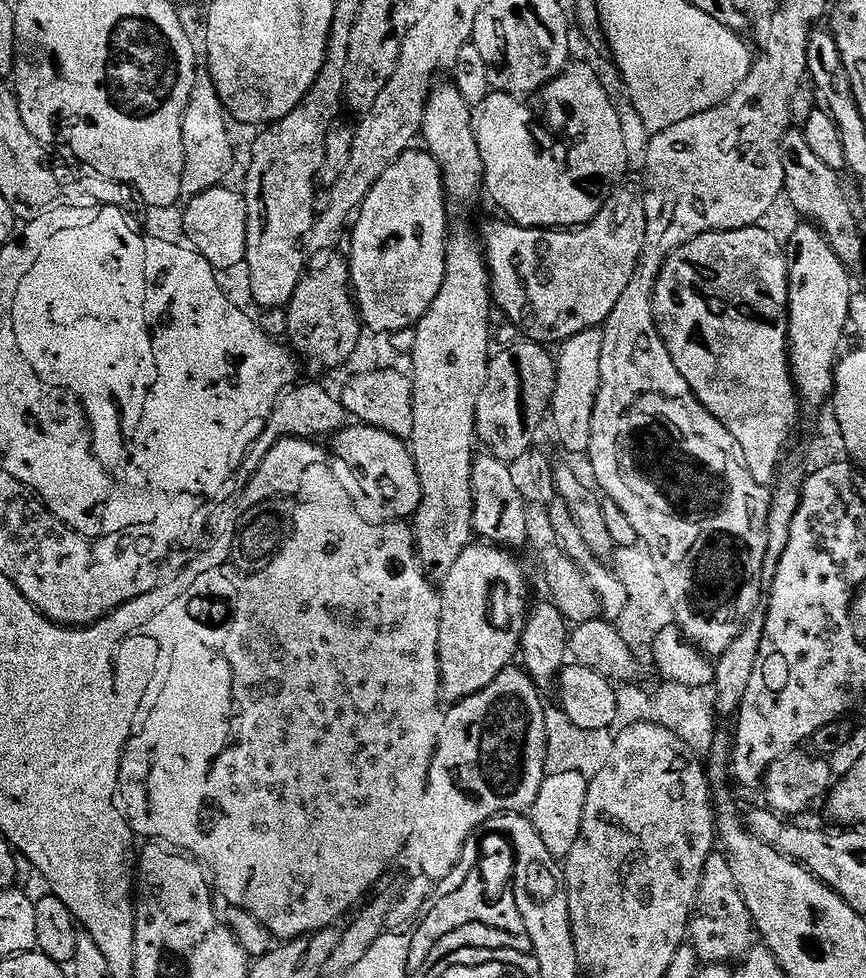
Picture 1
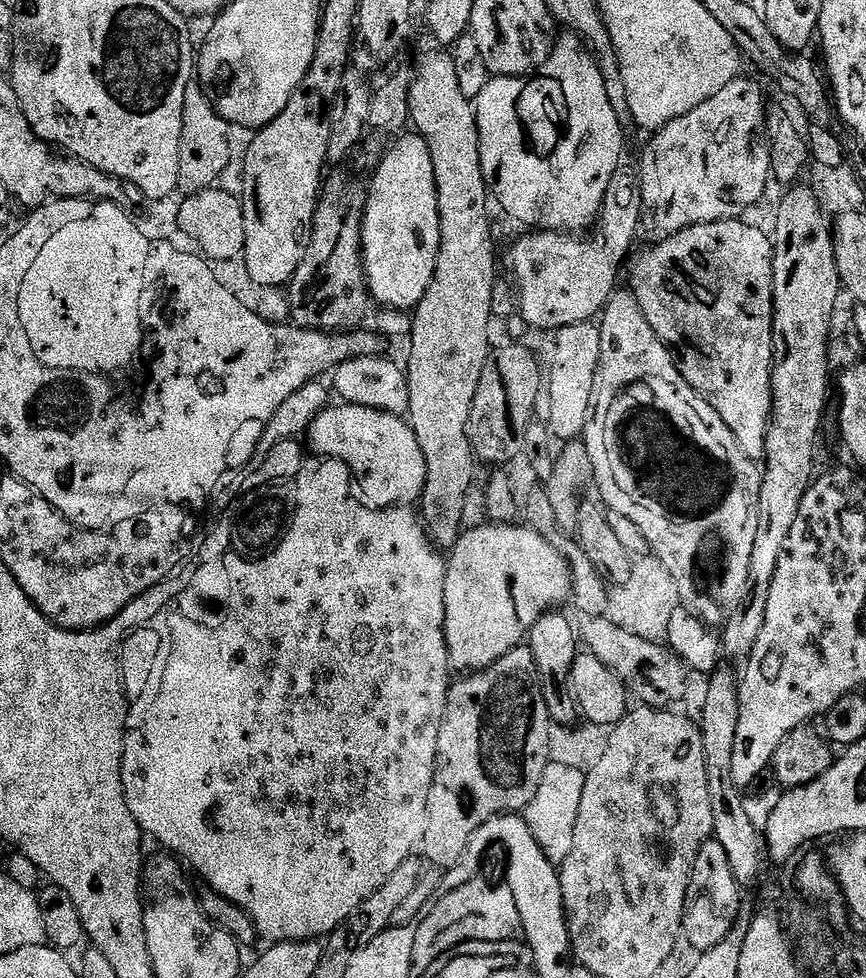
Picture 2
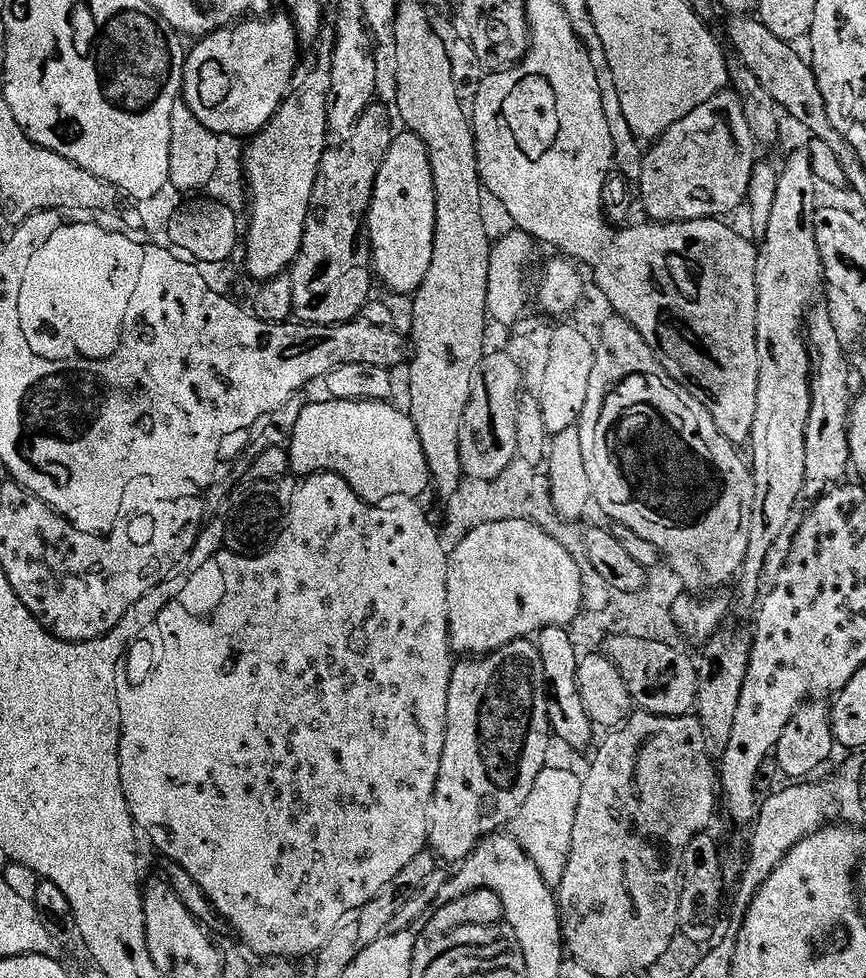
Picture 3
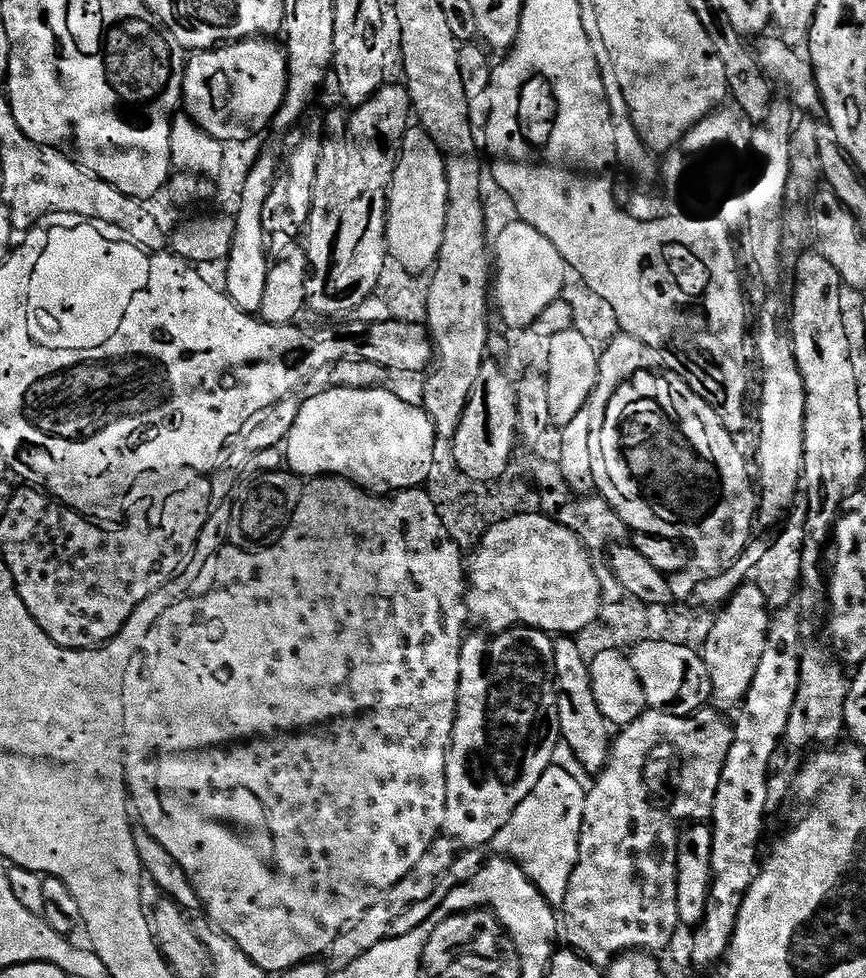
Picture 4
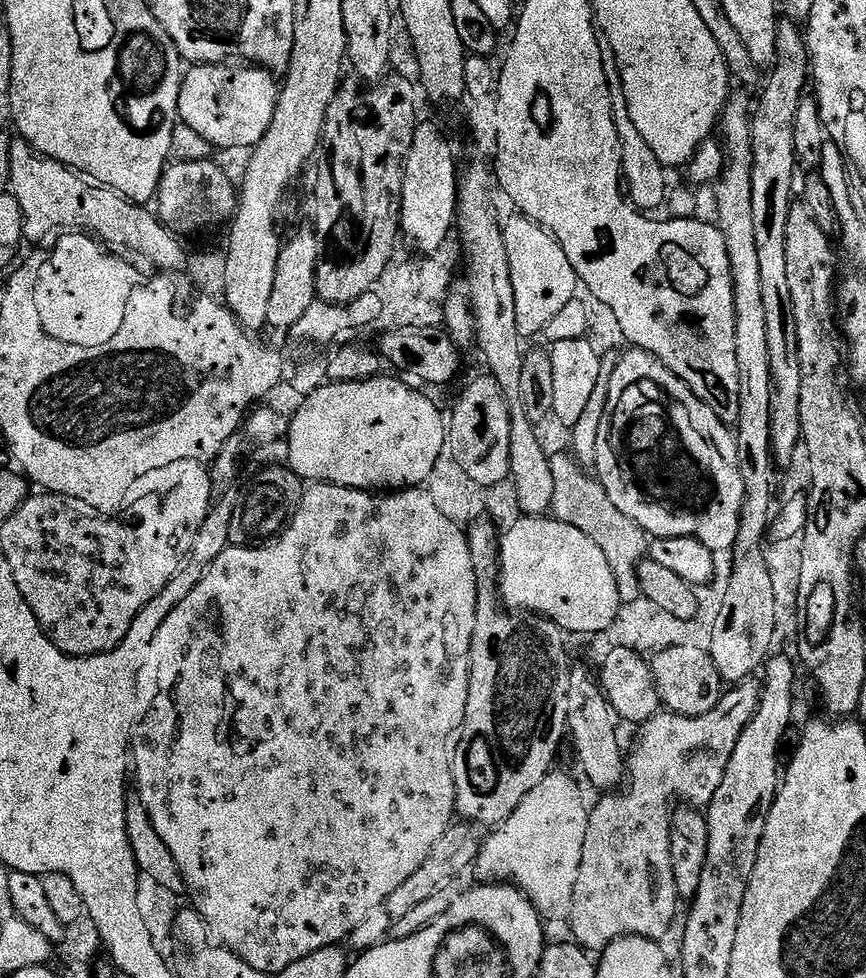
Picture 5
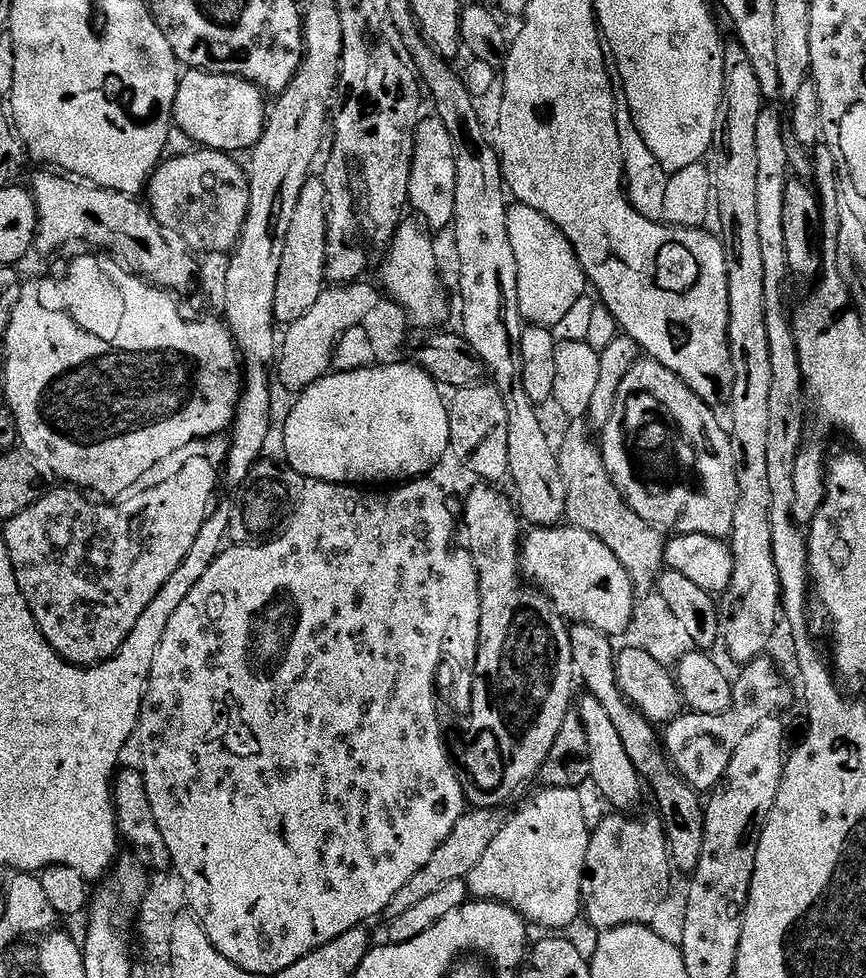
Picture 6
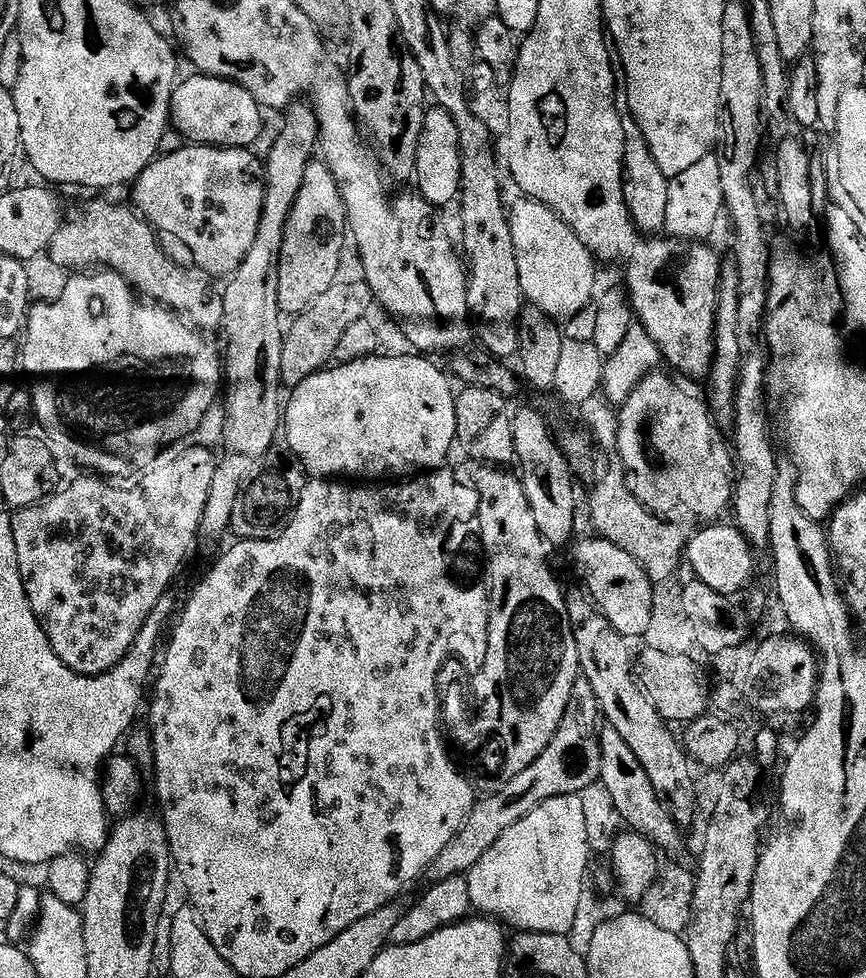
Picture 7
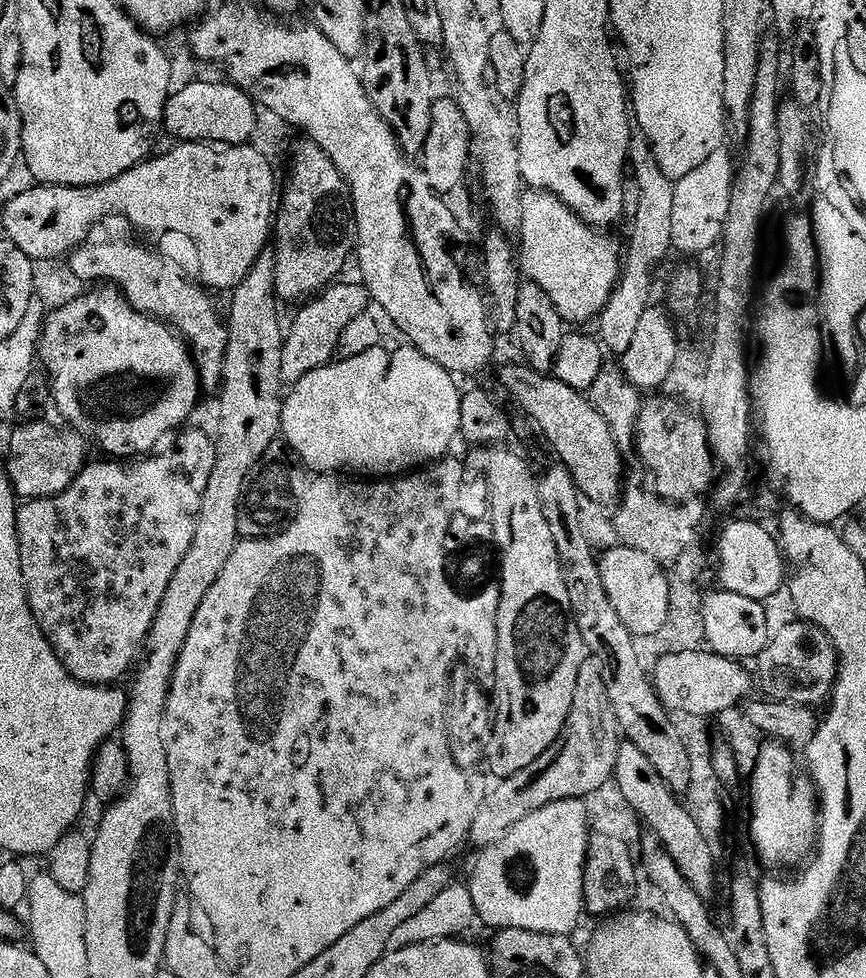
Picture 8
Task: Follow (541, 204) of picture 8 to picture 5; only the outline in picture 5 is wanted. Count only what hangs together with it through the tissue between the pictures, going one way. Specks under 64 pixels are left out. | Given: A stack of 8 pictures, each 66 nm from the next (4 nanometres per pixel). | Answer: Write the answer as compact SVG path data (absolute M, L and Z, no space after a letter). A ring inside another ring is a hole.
M515 214L503 221L504 241L506 242L506 258L510 258L510 282L514 282L514 314L518 317L518 330L521 337L541 335L552 318L562 311L568 302L578 296L578 281L574 266L570 266L570 258L566 258L566 250L555 240L551 232L547 232L540 224L534 223L529 216Z

